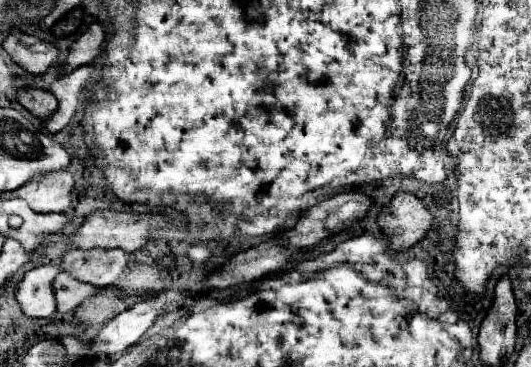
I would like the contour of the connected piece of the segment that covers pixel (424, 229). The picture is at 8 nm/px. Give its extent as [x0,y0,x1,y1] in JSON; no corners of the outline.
[378,193,432,251]

